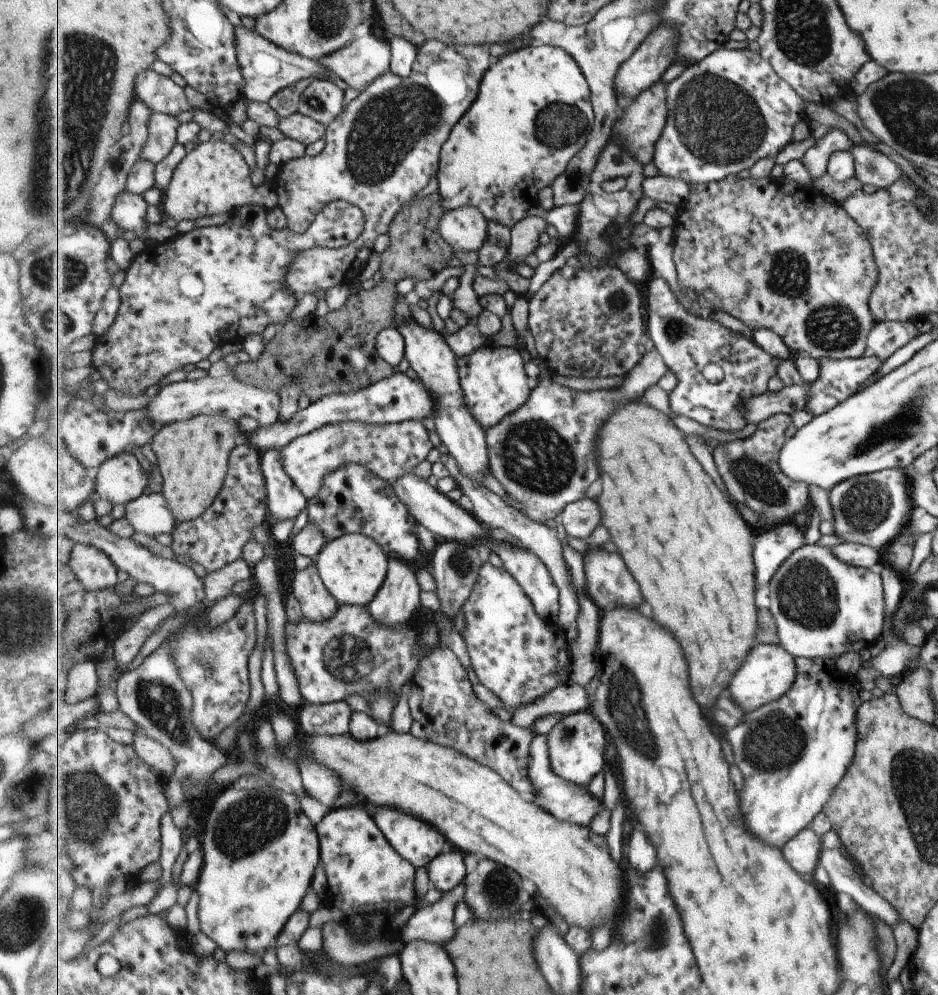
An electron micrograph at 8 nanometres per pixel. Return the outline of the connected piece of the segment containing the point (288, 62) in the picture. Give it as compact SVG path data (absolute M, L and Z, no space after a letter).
M235 26L235 44L239 57L239 66L245 78L245 96L248 100L267 102L280 90L302 81L334 80L334 74L315 59L310 59L295 52L289 52L267 40L256 30L251 31L243 26Z

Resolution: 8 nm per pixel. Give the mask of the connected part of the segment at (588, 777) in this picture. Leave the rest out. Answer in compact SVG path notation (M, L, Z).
M590 710L563 717L556 727L547 733L553 770L573 784L589 786L591 780L603 772L609 761L608 756L612 753L605 729L602 721Z

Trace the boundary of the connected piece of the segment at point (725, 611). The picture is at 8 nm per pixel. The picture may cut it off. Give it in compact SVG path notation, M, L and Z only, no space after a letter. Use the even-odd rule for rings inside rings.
M641 400L627 402L627 408L617 408L611 418L603 424L599 430L599 440L597 440L597 460L599 460L599 470L601 470L601 480L603 480L603 494L597 498L601 510L603 510L603 520L601 524L609 530L613 542L617 544L619 552L627 560L627 566L631 572L635 572L635 578L639 580L643 588L643 596L647 596L647 602L653 606L653 616L659 624L663 624L667 630L671 630L679 642L683 644L683 652L687 656L689 672L691 672L691 690L695 692L695 698L699 700L701 706L711 706L715 704L717 696L721 696L729 684L729 680L735 676L737 668L741 670L743 660L747 660L749 650L755 644L757 636L757 608L755 608L755 566L753 566L753 530L747 526L747 522L741 518L737 508L723 496L723 492L717 488L713 478L703 470L699 460L695 460L685 434L675 426L675 422L663 414L661 410L643 404Z

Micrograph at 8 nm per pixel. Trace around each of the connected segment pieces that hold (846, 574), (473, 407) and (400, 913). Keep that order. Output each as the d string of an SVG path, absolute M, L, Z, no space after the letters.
M817 543L802 546L782 564L769 589L769 608L775 616L780 644L795 657L836 659L847 652L869 649L880 638L883 628L883 588L879 569L843 564L831 554L831 547Z
M490 343L483 344L477 352L467 358L458 358L459 378L463 385L465 404L485 432L525 406L531 398L533 388L529 386L525 362L519 347L495 346Z
M343 806L327 811L317 824L321 845L322 863L327 869L330 884L329 906L339 908L343 912L342 923L351 926L351 936L357 942L369 940L387 941L392 937L403 938L404 924L426 904L415 894L416 866L405 860L387 837L379 830L374 816L367 812L365 806Z

